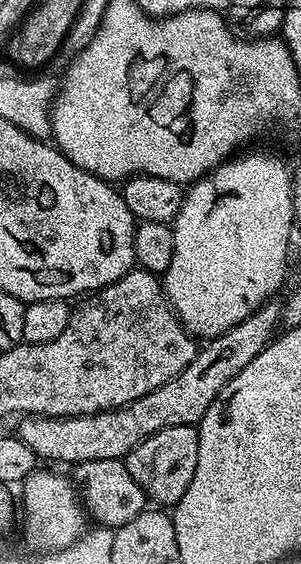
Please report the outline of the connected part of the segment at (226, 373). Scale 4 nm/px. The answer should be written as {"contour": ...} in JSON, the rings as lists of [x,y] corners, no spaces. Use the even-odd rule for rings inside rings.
{"contour":[[[264,304],[256,315],[247,316],[238,326],[209,339],[208,344],[197,351],[196,356],[170,382],[150,390],[142,398],[108,412],[95,412],[89,416],[49,416],[24,418],[19,421],[18,435],[41,461],[57,460],[60,464],[85,464],[95,460],[119,460],[127,457],[146,438],[158,434],[158,430],[170,430],[170,426],[196,426],[210,410],[218,394],[242,371],[250,366],[277,333],[280,324],[281,305]]]}

